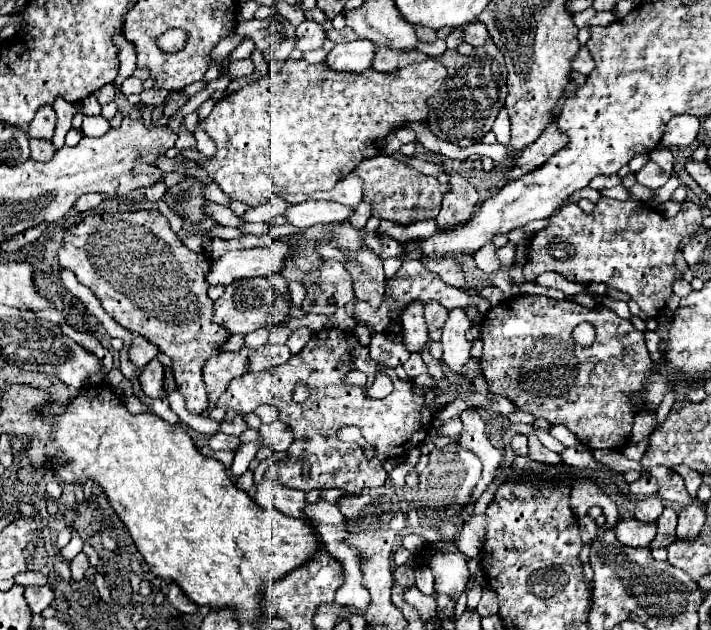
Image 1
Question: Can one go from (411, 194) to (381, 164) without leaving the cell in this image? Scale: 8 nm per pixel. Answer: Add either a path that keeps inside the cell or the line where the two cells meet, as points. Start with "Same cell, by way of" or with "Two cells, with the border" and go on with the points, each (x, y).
Same cell, by way of (386, 169)

